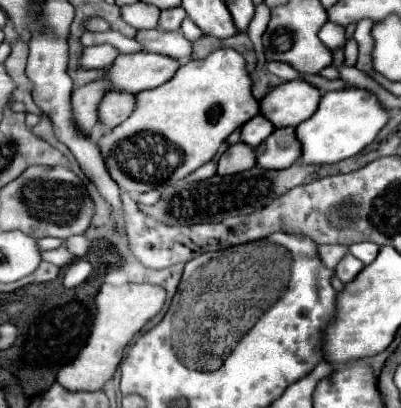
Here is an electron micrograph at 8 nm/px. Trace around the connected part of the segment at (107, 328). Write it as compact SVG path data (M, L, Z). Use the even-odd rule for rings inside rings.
M103 284L99 294L95 296L97 312L93 320L93 334L89 336L85 350L81 350L81 354L77 356L77 362L71 362L69 366L65 366L65 370L61 370L61 374L57 374L57 382L69 392L101 390L119 368L125 346L135 338L135 334L143 326L149 324L151 318L155 318L161 312L165 298L165 288L155 284Z

